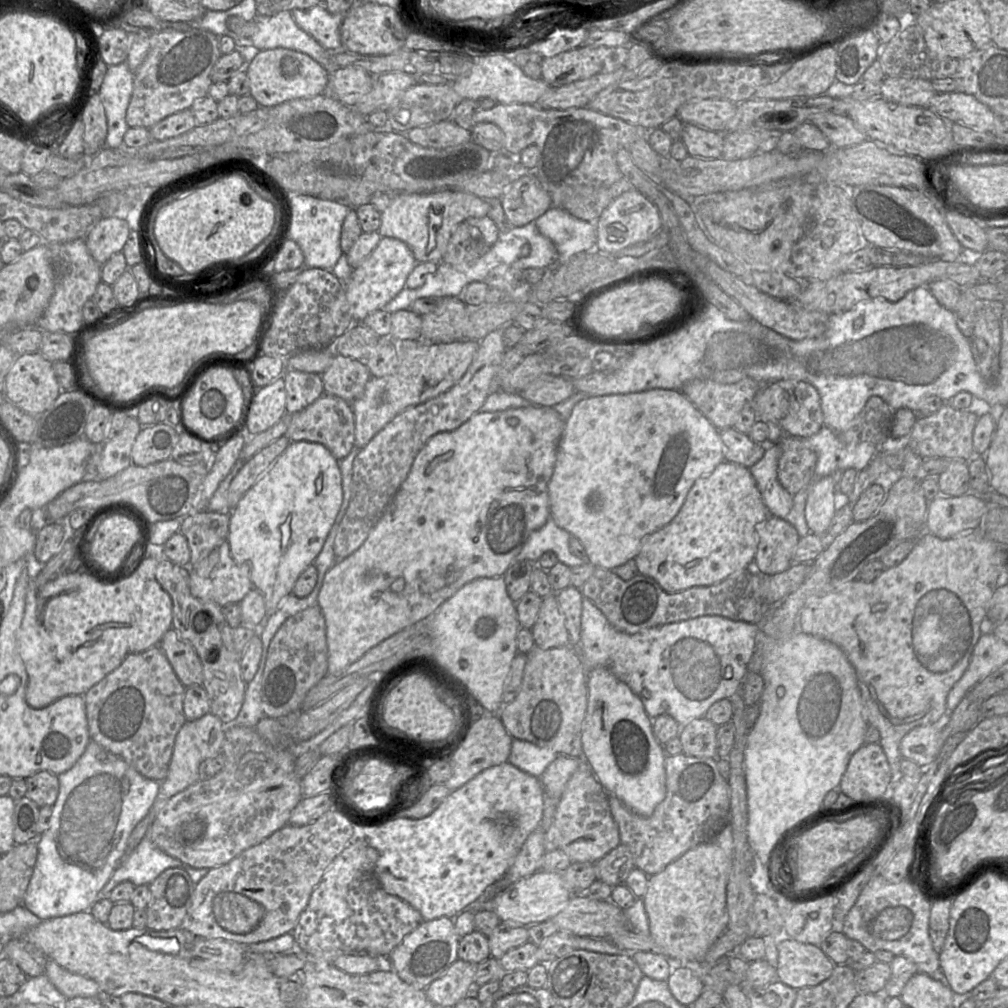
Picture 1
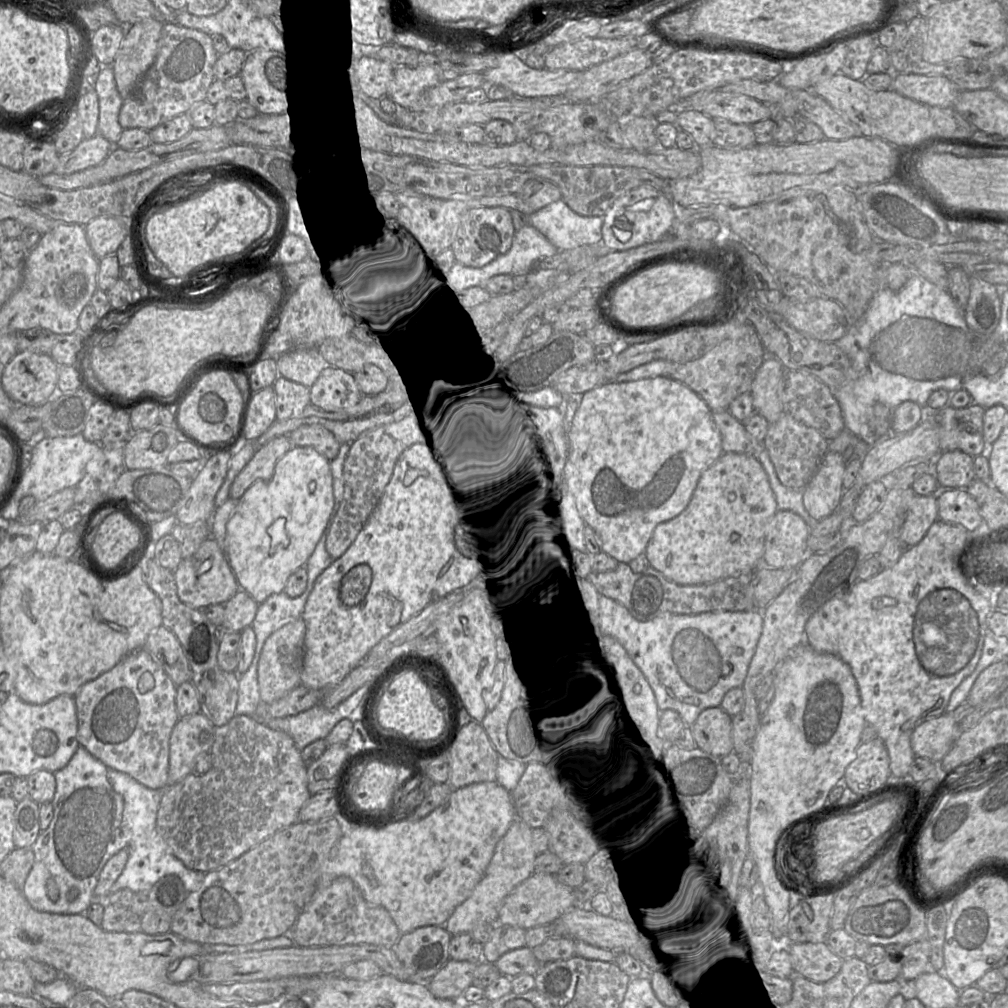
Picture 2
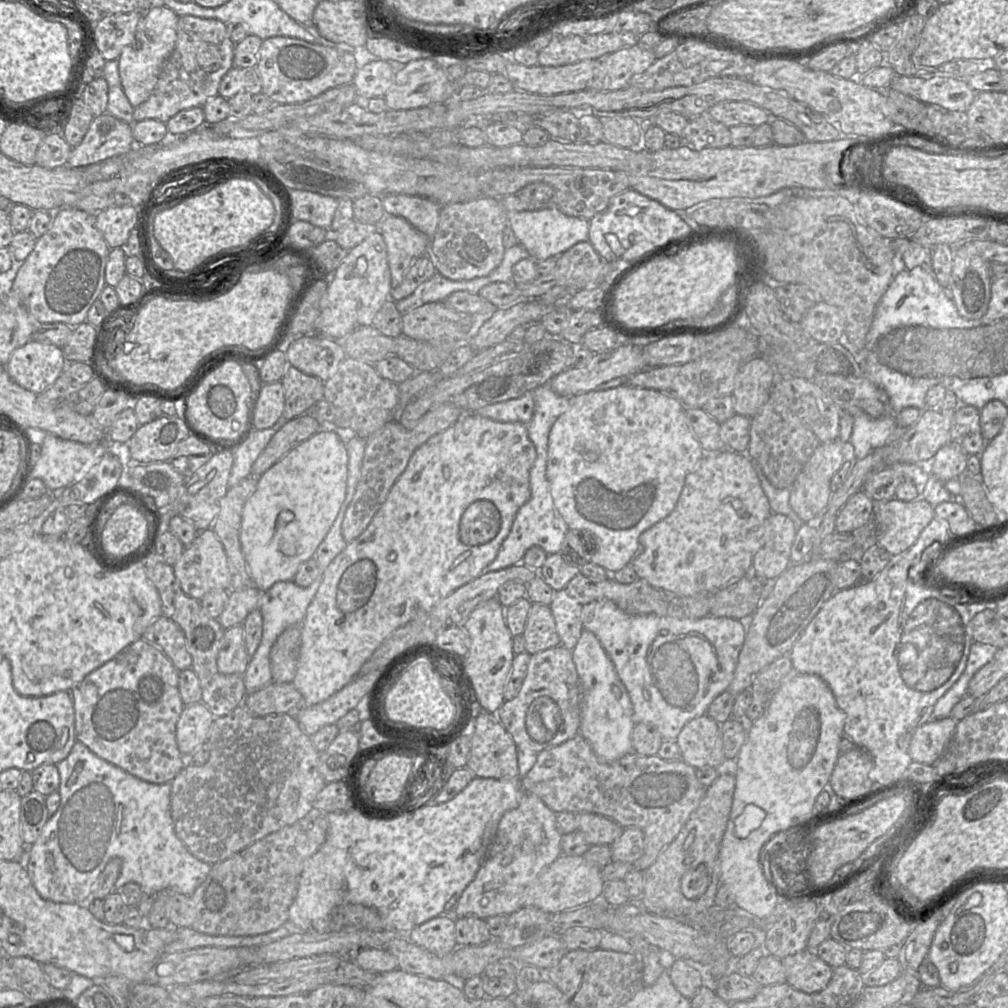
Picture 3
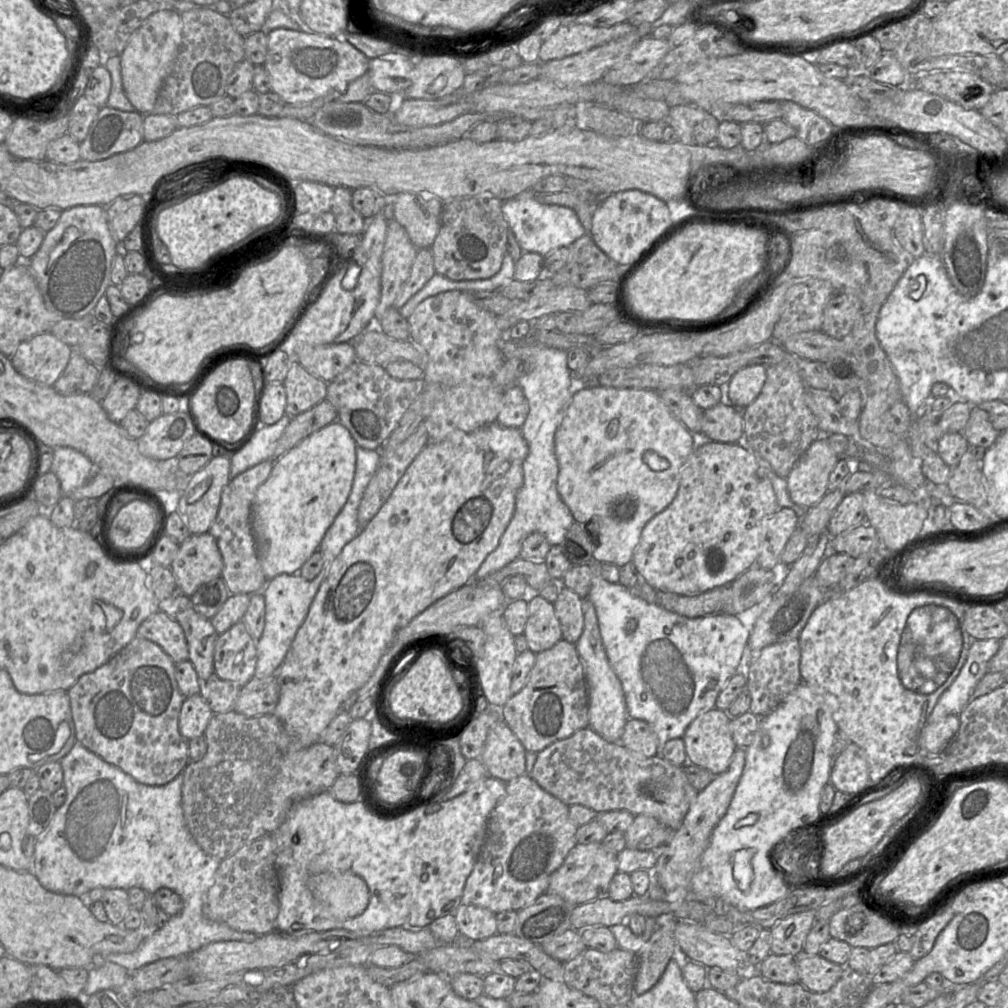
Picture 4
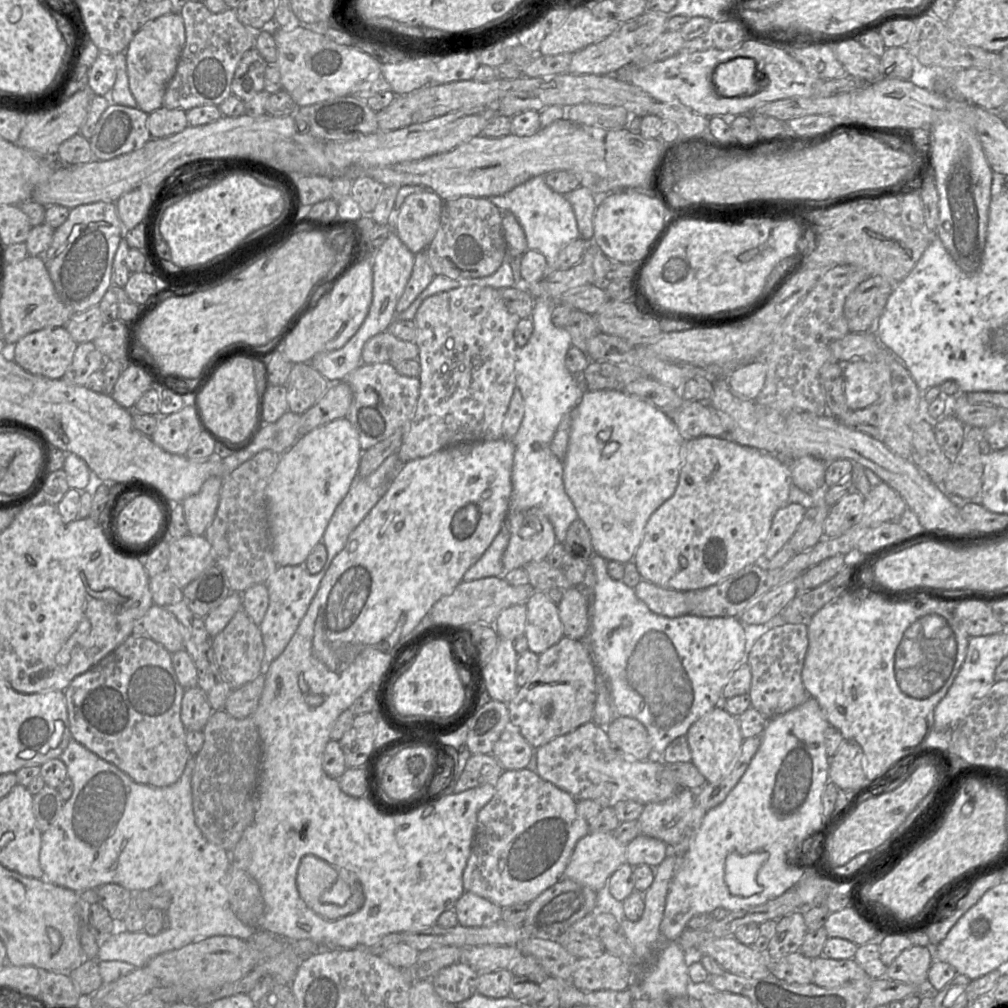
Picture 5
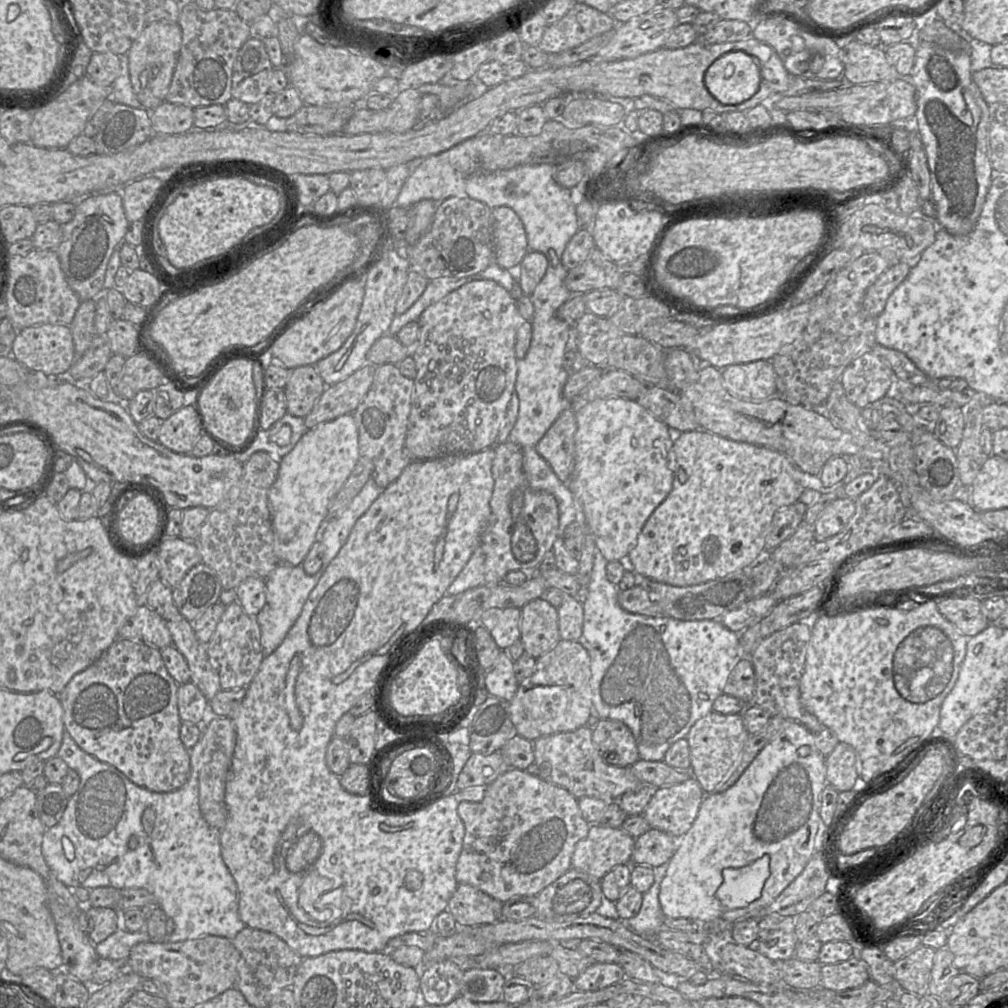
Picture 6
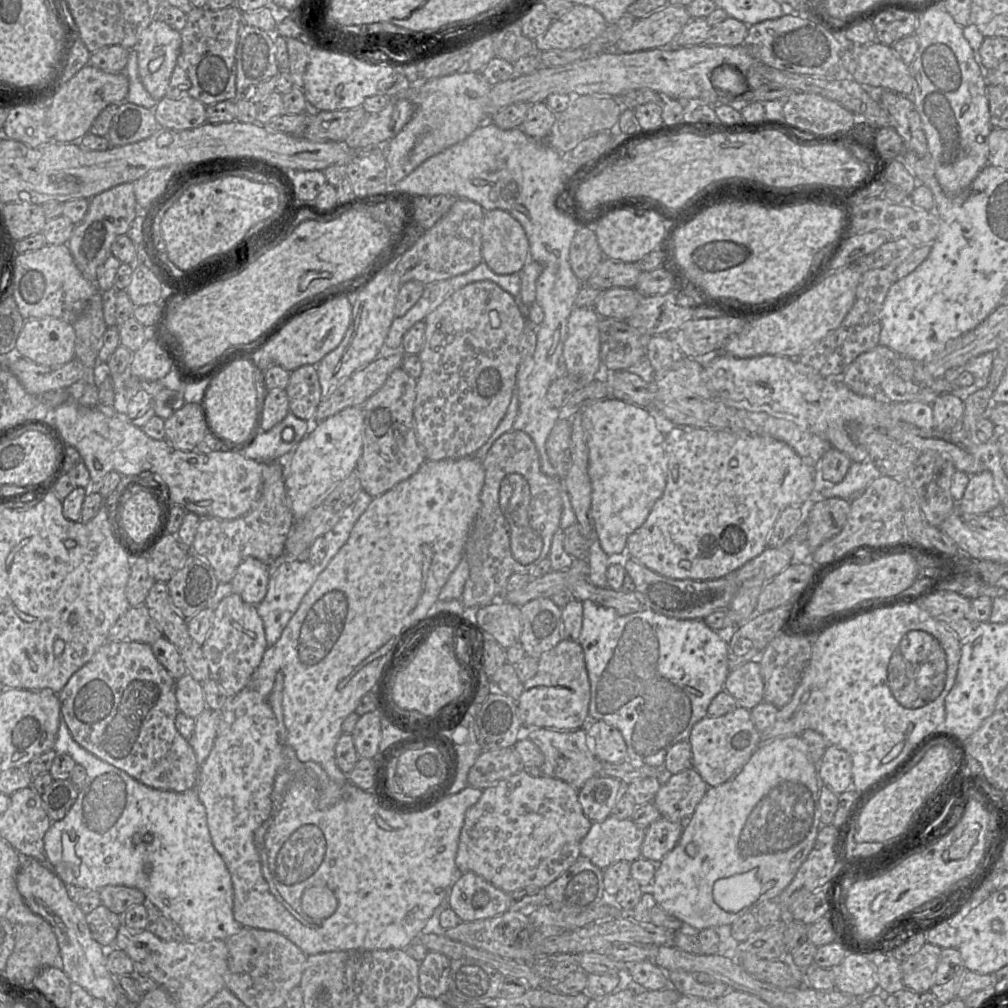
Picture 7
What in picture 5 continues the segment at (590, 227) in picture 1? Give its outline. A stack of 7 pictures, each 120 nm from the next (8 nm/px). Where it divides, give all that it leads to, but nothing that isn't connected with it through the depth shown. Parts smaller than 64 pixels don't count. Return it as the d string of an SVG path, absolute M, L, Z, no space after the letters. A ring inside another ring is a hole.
M536 176L503 195L488 199L502 212L515 216L524 231L528 249L544 255L548 271L558 270L556 261L560 251L580 237L574 211L565 196L550 189L544 176Z

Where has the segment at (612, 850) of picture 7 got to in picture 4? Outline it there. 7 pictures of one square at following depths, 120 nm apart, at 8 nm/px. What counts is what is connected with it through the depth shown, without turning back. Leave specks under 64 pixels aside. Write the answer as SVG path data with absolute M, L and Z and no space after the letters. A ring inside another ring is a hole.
M577 843L569 851L563 864L551 874L546 892L560 896L575 907L607 895L611 879L617 872L617 855L606 851L601 843Z

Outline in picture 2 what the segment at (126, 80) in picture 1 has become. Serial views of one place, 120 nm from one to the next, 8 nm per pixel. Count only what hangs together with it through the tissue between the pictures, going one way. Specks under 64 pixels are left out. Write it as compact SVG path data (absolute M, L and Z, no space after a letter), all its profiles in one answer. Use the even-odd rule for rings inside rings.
M111 65L103 66L96 81L95 91L99 99L98 134L116 145L123 132L119 114L124 99L117 89Z

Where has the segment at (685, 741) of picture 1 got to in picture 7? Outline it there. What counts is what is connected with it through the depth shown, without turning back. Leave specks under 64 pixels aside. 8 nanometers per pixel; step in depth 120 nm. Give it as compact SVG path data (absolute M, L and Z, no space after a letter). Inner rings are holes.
M737 707L719 717L706 716L693 726L688 738L692 750L692 767L709 787L732 779L761 745L761 733L756 729L750 711Z

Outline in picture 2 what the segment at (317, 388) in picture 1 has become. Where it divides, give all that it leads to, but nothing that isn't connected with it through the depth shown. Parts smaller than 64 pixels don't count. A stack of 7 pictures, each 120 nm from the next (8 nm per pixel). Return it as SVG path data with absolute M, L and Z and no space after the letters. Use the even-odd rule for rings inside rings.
M285 377L274 382L277 397L278 419L300 414L311 401L311 389Z

